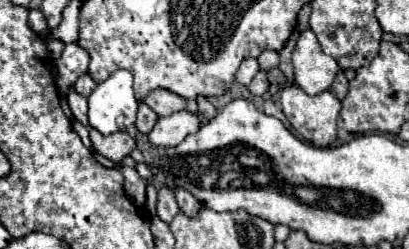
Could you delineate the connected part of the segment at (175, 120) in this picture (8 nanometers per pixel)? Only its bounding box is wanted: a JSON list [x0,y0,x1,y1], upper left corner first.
[148,111,200,147]

